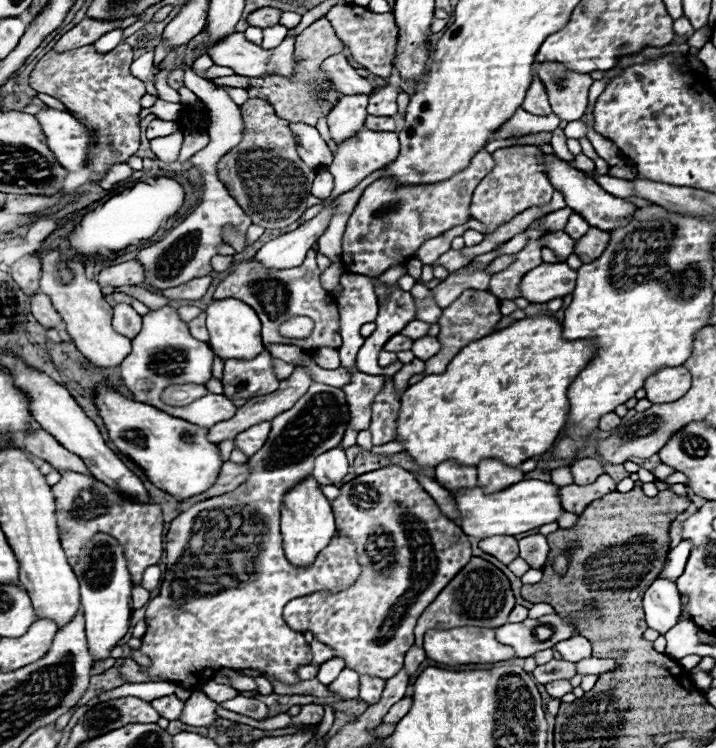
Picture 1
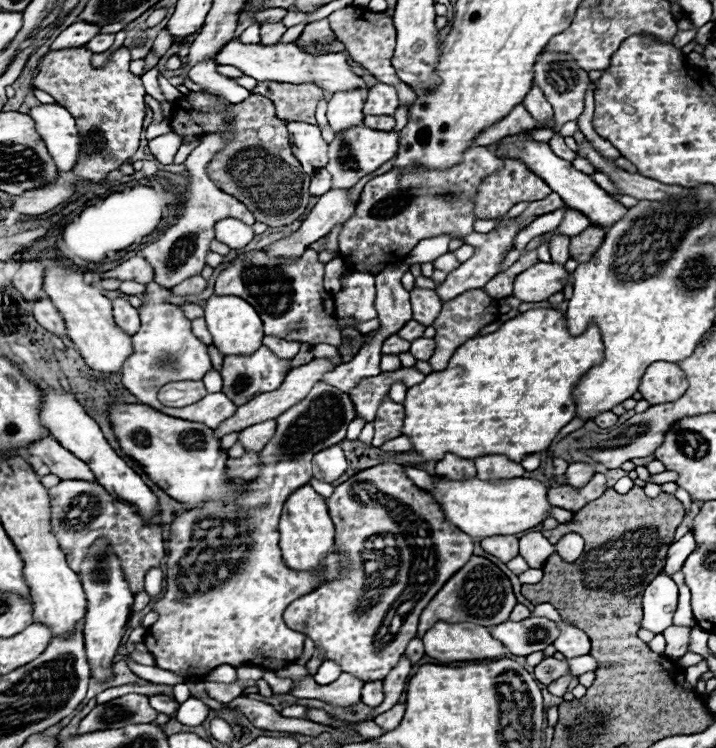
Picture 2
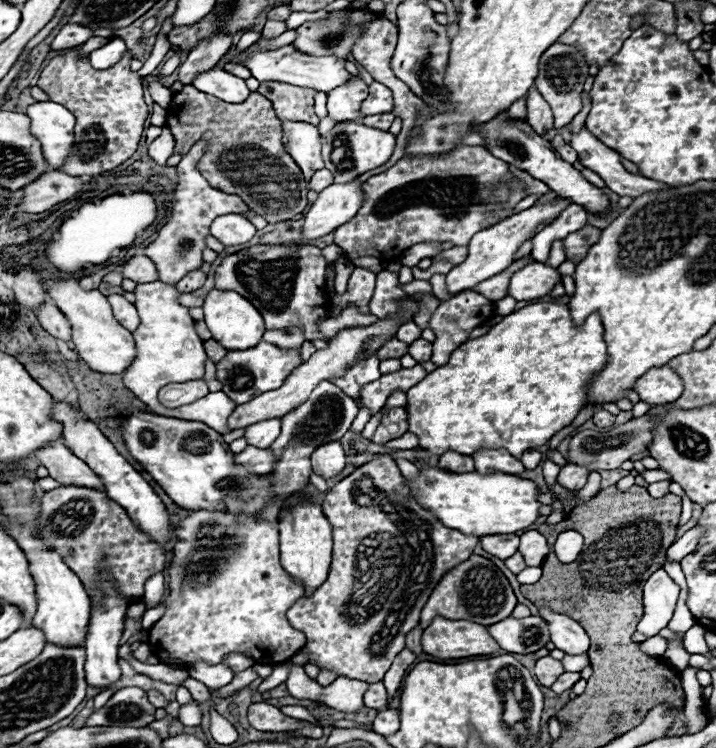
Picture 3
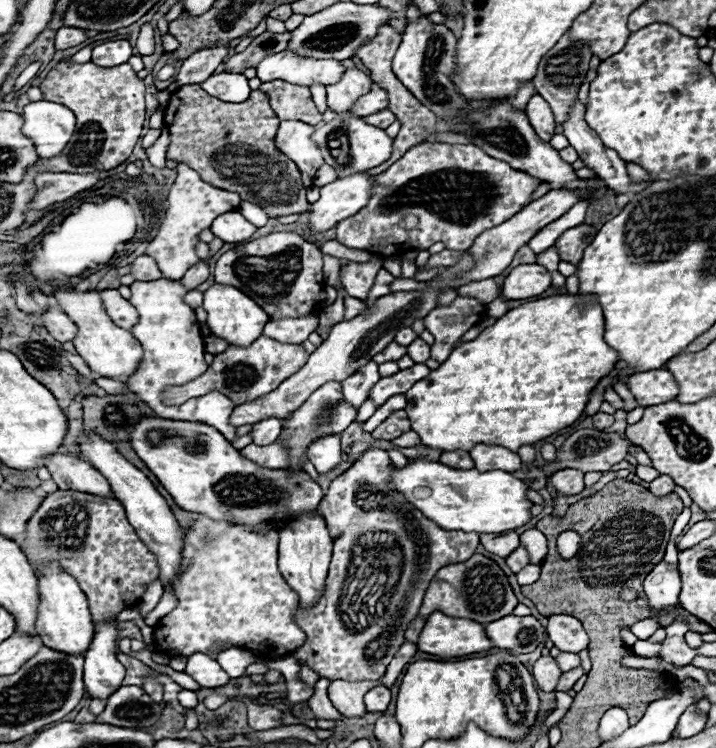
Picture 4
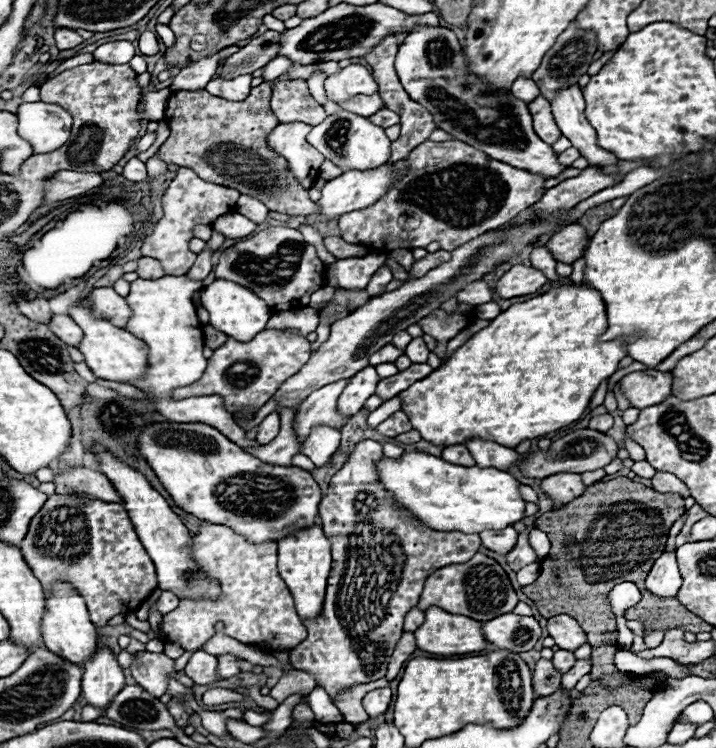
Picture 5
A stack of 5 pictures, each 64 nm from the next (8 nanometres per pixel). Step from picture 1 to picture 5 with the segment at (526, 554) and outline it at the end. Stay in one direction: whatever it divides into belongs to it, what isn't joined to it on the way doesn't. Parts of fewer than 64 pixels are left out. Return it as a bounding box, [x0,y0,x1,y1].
[528,528,550,558]

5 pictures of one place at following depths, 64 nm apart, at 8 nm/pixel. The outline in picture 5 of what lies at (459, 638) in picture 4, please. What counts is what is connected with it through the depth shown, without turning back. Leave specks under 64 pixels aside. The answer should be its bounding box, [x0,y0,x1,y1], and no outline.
[414,606,488,656]

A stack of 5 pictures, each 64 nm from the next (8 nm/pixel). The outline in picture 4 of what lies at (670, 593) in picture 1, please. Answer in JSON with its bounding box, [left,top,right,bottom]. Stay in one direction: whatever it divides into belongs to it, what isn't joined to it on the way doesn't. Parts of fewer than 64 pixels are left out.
[630,560,680,640]

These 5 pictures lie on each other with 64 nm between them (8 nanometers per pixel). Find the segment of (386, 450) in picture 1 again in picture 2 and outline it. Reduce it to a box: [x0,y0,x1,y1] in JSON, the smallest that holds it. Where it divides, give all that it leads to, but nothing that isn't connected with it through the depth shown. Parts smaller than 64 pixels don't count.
[380,436,412,452]

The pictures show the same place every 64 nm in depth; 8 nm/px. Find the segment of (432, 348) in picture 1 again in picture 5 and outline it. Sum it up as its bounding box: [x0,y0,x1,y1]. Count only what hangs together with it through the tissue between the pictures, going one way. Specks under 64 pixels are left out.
[404,338,430,364]

